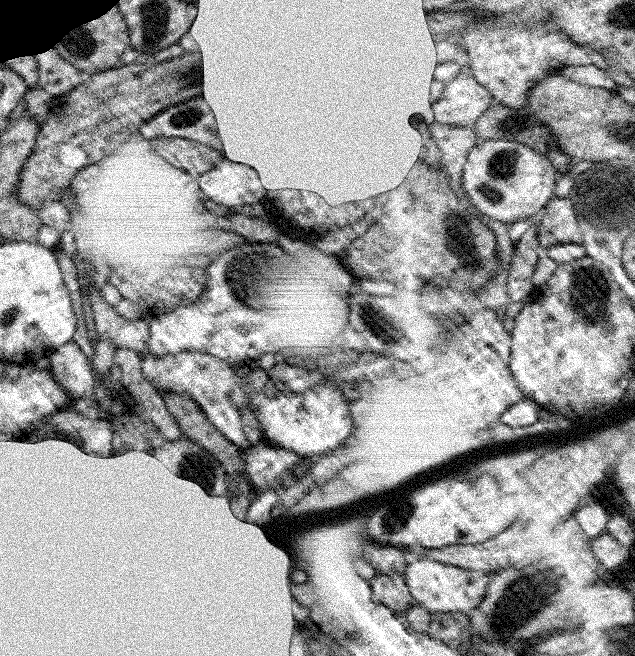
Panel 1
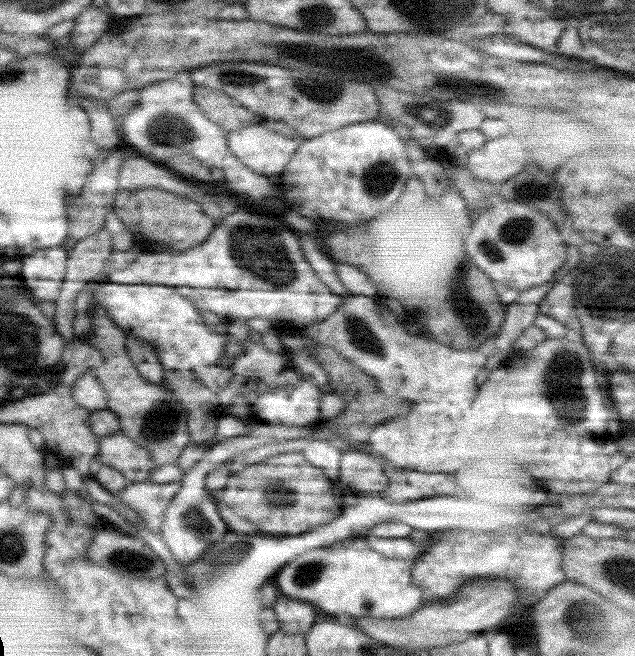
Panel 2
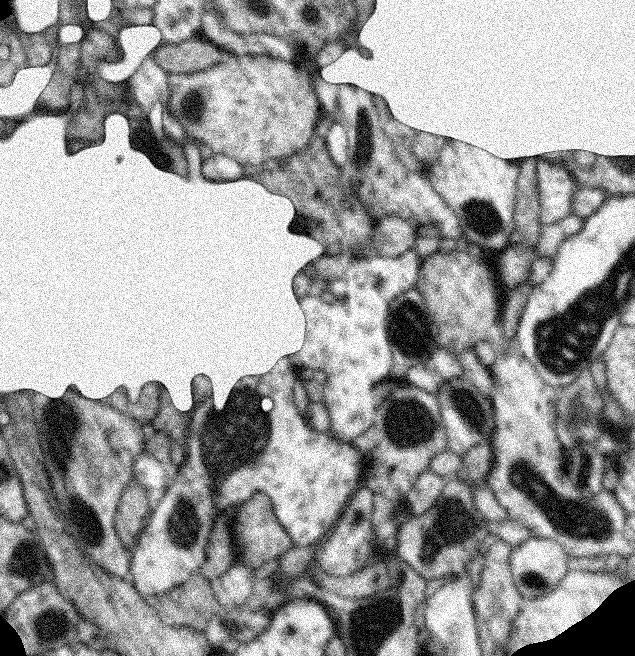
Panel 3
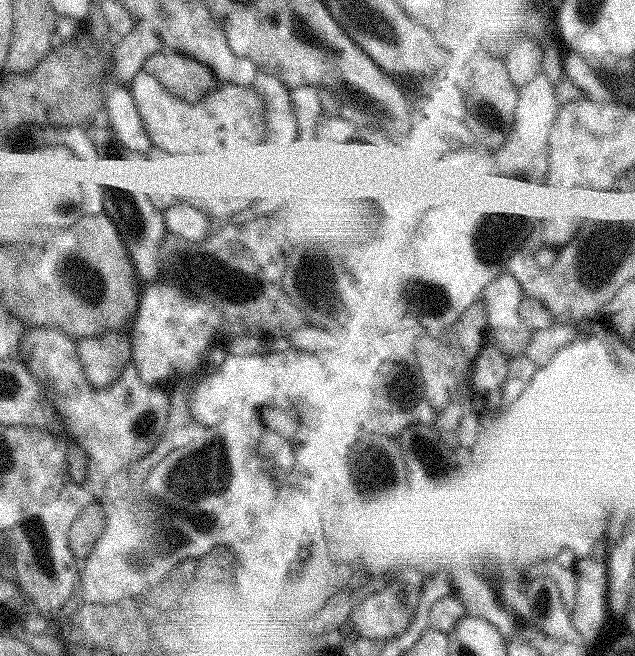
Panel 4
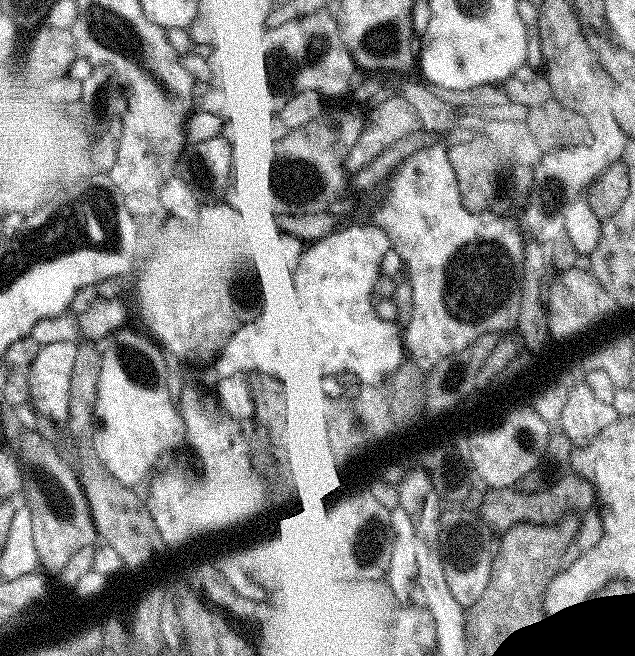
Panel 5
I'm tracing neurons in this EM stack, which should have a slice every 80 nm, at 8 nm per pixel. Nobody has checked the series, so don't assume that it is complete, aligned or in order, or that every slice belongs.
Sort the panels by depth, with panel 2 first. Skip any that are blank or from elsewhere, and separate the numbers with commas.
2, 1, 5, 3, 4

